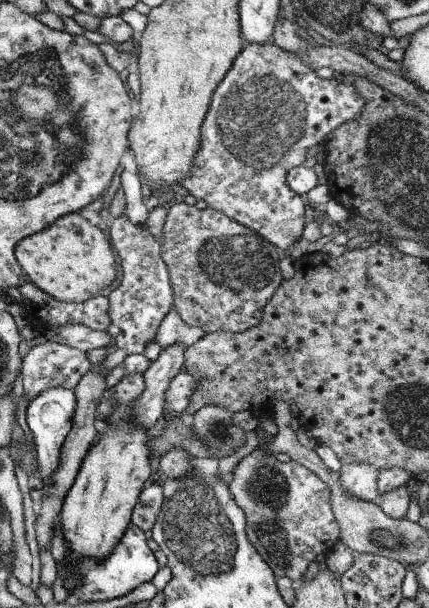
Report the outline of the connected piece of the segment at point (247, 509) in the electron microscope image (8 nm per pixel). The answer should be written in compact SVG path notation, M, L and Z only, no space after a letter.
M259 446L240 460L229 475L228 490L235 503L245 512L246 532L251 545L271 567L276 578L301 579L309 564L325 562L328 553L340 540L340 527L333 515L328 485L309 468L279 455L261 453Z

